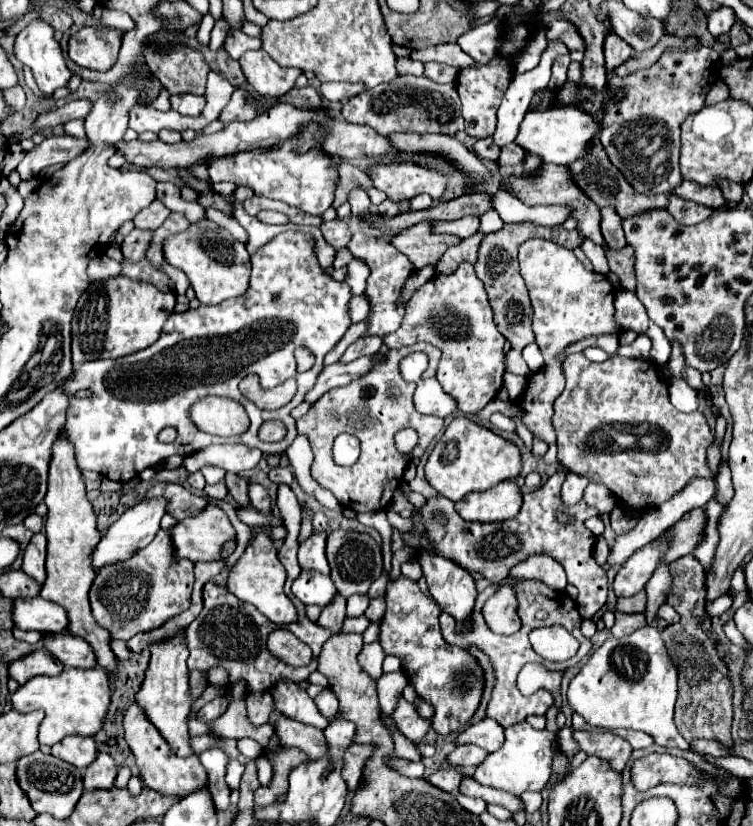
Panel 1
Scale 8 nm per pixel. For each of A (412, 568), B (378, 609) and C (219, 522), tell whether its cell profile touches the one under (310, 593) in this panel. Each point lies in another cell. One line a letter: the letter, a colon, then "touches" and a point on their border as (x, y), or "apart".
A: apart
B: apart
C: apart

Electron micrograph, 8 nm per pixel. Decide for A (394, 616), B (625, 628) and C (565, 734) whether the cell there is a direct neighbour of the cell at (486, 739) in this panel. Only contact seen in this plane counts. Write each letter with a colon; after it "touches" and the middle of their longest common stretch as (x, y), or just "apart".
A: touches (462, 729)
B: apart
C: apart

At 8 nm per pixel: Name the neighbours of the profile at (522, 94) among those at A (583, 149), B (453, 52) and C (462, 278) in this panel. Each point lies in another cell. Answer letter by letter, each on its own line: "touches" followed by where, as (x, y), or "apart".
A: touches (519, 126)
B: apart
C: apart

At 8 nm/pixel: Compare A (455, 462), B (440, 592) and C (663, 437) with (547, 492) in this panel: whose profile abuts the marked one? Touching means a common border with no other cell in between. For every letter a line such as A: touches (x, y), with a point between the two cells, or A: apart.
A: touches (447, 498)
B: touches (450, 559)
C: touches (564, 467)

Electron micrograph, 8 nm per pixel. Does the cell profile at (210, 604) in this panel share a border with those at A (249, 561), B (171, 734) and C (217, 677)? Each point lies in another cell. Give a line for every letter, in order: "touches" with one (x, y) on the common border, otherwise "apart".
A: touches (252, 605)
B: touches (187, 648)
C: touches (222, 669)

